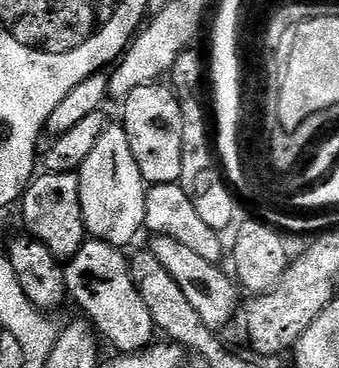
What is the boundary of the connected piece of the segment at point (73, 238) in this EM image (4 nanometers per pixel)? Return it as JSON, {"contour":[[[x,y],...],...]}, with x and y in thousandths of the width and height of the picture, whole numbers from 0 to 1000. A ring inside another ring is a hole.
{"contour":[[[121,470],[97,481],[88,514],[68,541],[71,614],[86,639],[109,649],[147,679],[162,701],[206,707],[254,655],[254,628],[242,598],[236,552],[236,489],[221,470]],[[121,481],[121,484],[118,484]]]}

